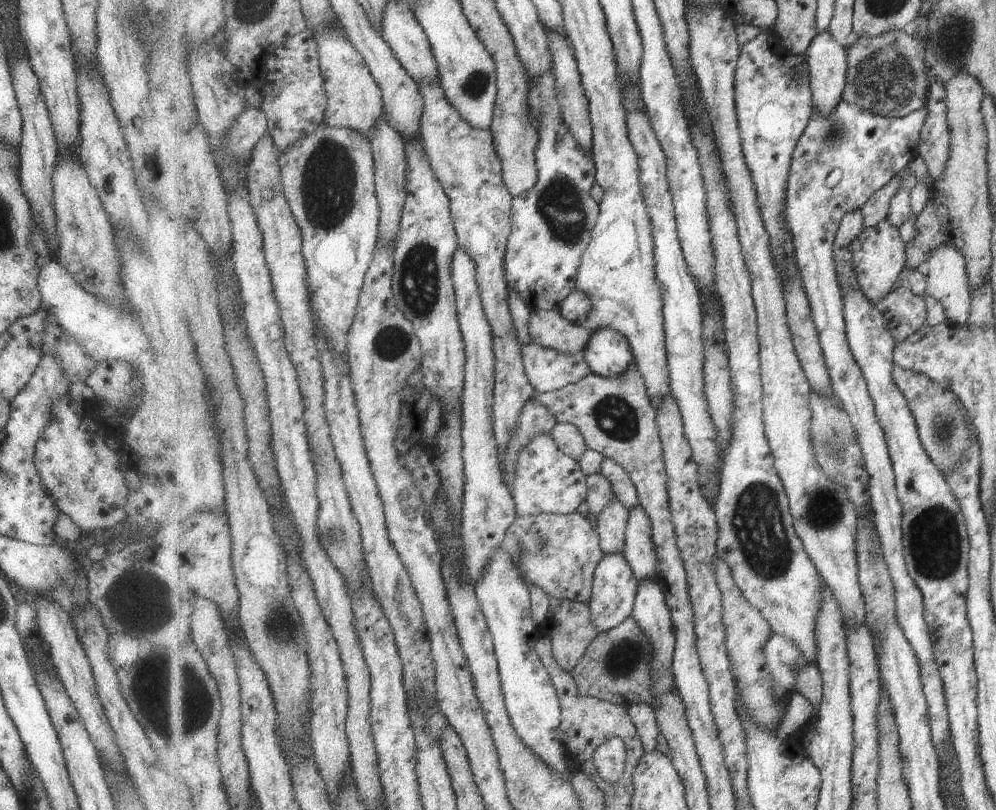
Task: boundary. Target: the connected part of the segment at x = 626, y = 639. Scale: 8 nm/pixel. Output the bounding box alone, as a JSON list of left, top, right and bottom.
[572,616,655,706]

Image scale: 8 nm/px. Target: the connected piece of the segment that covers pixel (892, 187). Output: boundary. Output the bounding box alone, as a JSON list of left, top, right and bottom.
[861,175,903,228]

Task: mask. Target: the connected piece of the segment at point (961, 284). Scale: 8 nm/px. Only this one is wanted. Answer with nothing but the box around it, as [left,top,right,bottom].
[925,246,970,326]

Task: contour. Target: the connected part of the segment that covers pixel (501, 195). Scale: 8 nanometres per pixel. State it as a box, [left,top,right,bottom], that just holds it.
[418,80,536,480]

